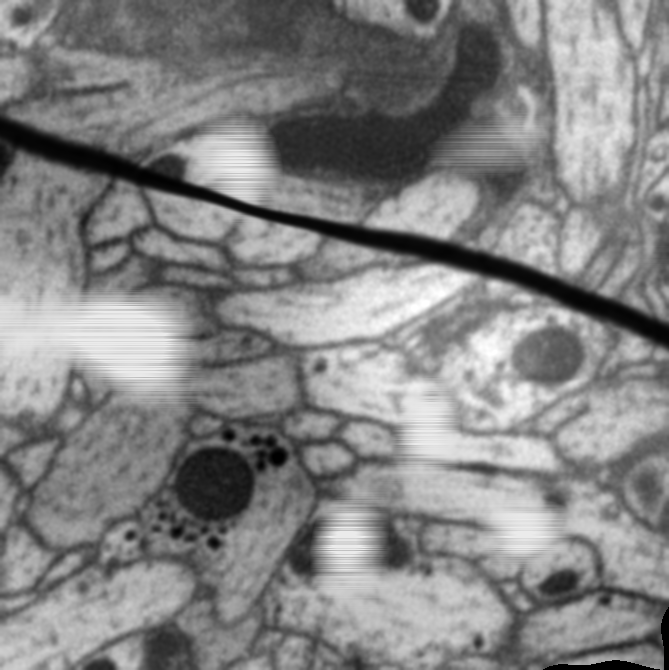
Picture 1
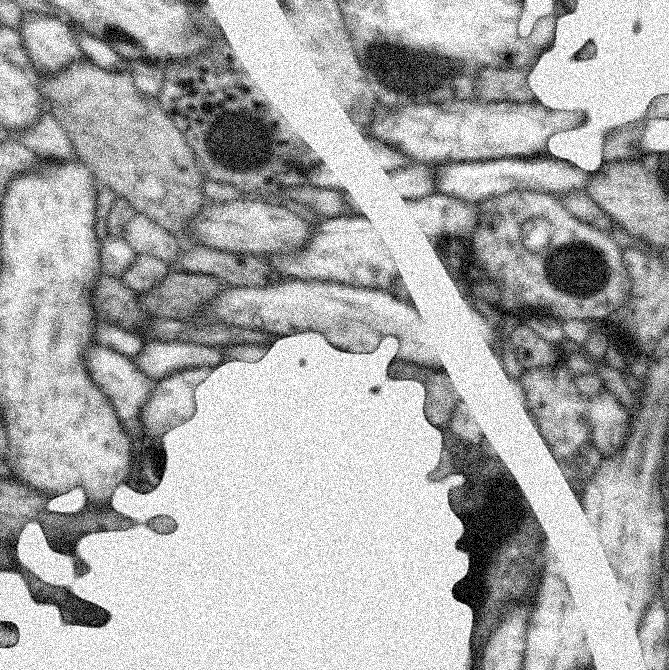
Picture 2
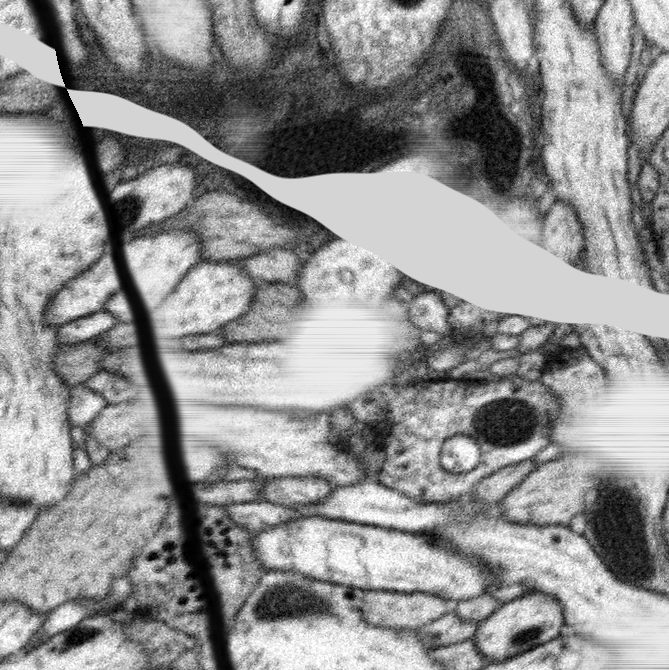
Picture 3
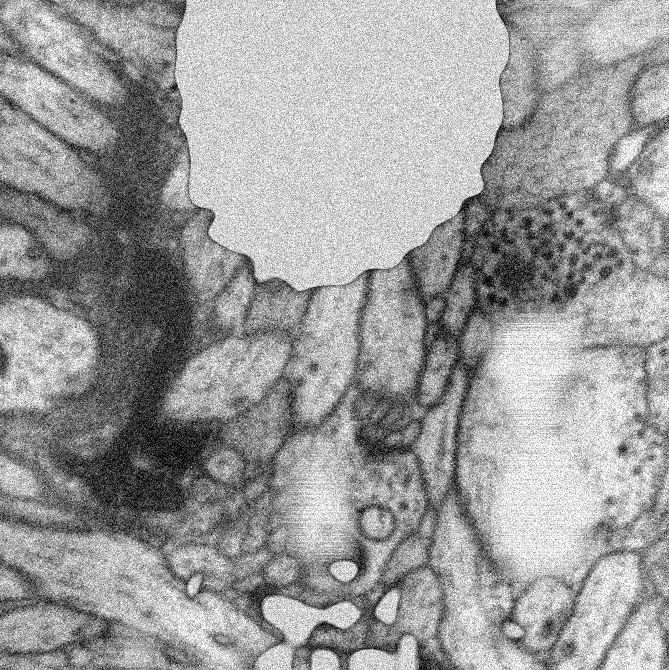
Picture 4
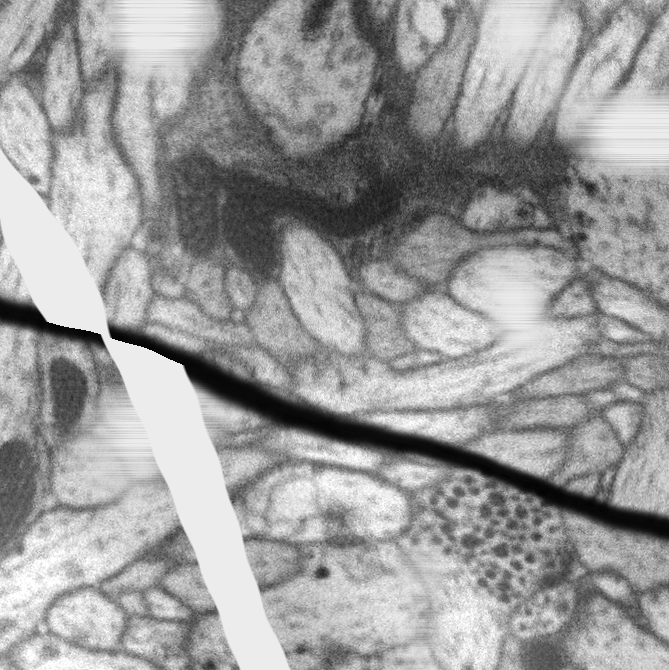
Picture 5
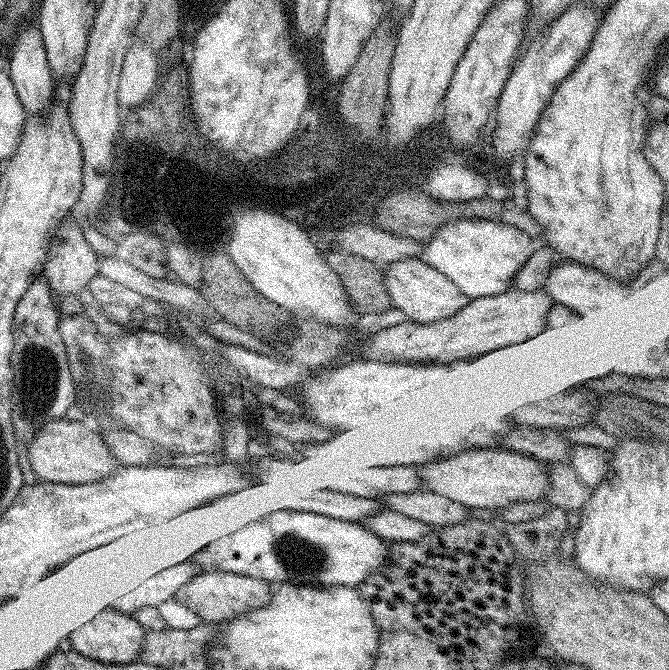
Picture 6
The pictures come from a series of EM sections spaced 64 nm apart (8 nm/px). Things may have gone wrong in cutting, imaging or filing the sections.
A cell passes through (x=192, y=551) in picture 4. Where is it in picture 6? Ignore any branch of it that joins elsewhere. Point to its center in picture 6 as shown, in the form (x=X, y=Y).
(x=70, y=263)

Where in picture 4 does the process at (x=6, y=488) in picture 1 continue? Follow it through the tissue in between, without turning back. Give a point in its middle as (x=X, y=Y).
(x=627, y=26)

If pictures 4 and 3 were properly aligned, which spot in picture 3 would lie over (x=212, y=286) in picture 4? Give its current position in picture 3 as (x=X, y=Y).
(x=254, y=235)

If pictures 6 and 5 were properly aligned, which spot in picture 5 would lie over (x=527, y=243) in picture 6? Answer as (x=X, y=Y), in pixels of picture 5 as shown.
(x=573, y=264)

